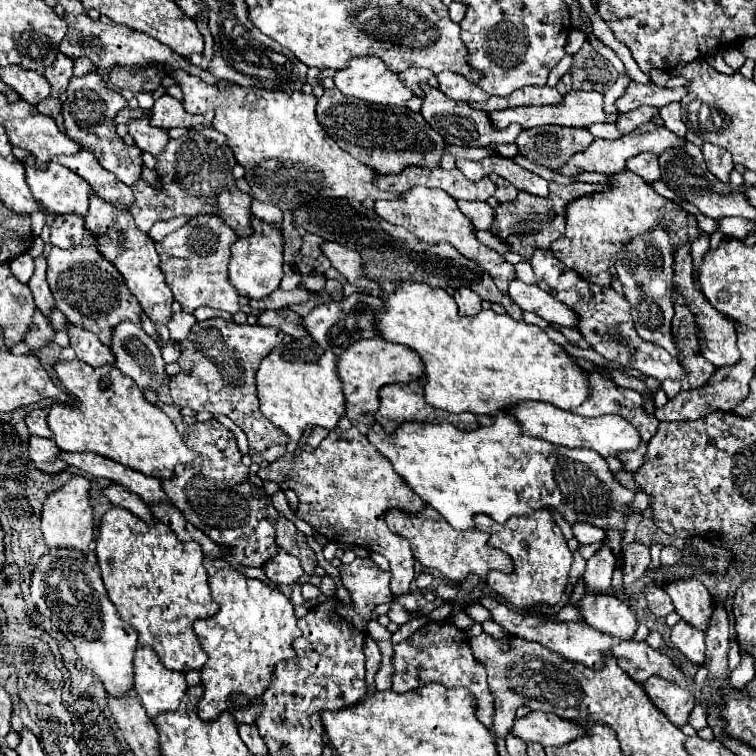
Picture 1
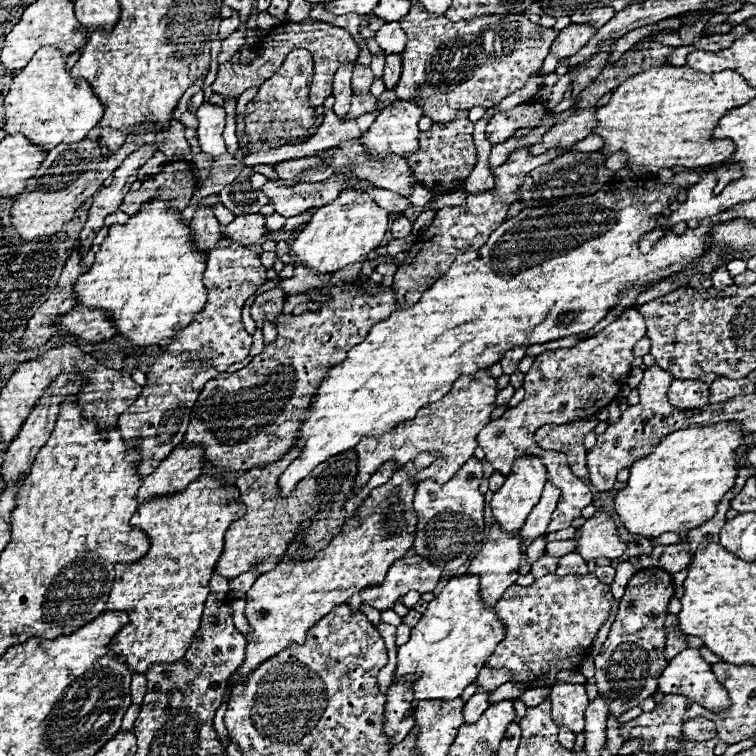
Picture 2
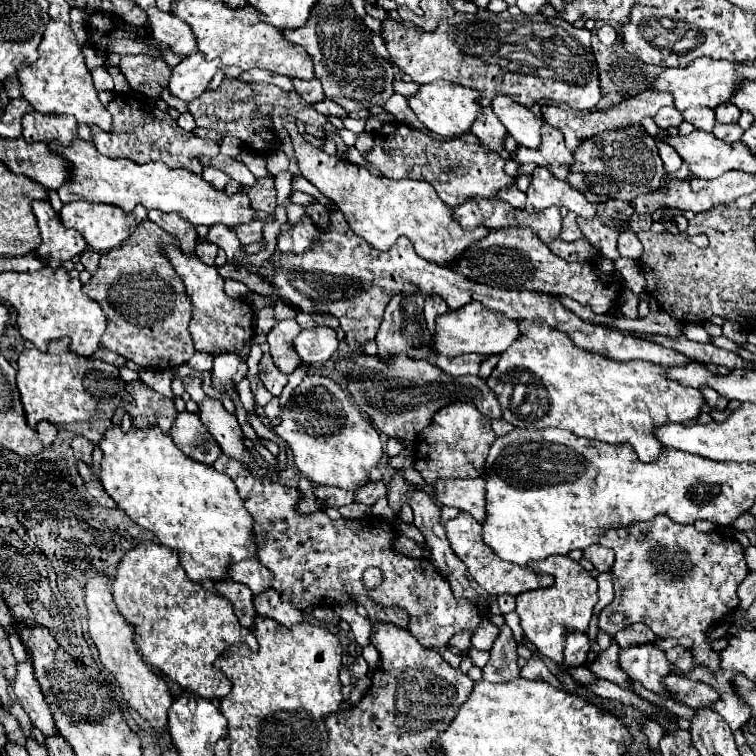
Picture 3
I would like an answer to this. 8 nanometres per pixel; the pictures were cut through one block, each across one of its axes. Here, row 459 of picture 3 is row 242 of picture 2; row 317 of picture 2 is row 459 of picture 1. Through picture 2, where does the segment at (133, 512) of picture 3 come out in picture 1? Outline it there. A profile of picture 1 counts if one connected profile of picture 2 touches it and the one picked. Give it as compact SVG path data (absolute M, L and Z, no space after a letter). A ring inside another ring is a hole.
M62 360L56 364L56 372L58 372L60 382L64 384L66 392L74 398L74 404L70 404L70 406L54 404L48 412L48 426L54 434L54 442L58 444L60 450L64 450L64 452L94 452L94 454L100 454L104 458L110 458L114 462L120 462L128 468L140 470L140 472L160 478L160 480L172 478L174 466L190 464L198 456L186 446L184 438L180 436L180 432L176 430L172 420L158 406L150 404L144 398L144 394L138 390L138 386L134 384L134 380L124 376L116 366L110 364L110 366L92 368L80 360L72 360L72 362Z

